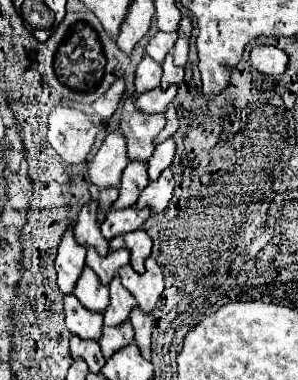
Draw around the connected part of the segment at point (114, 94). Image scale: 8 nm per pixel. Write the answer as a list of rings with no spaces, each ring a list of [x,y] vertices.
[[[120,78],[120,80],[116,80],[116,82],[110,86],[110,90],[108,90],[102,98],[98,98],[98,100],[92,104],[94,112],[96,112],[98,116],[102,116],[104,120],[108,120],[108,118],[116,112],[122,94],[124,94],[124,80]]]

